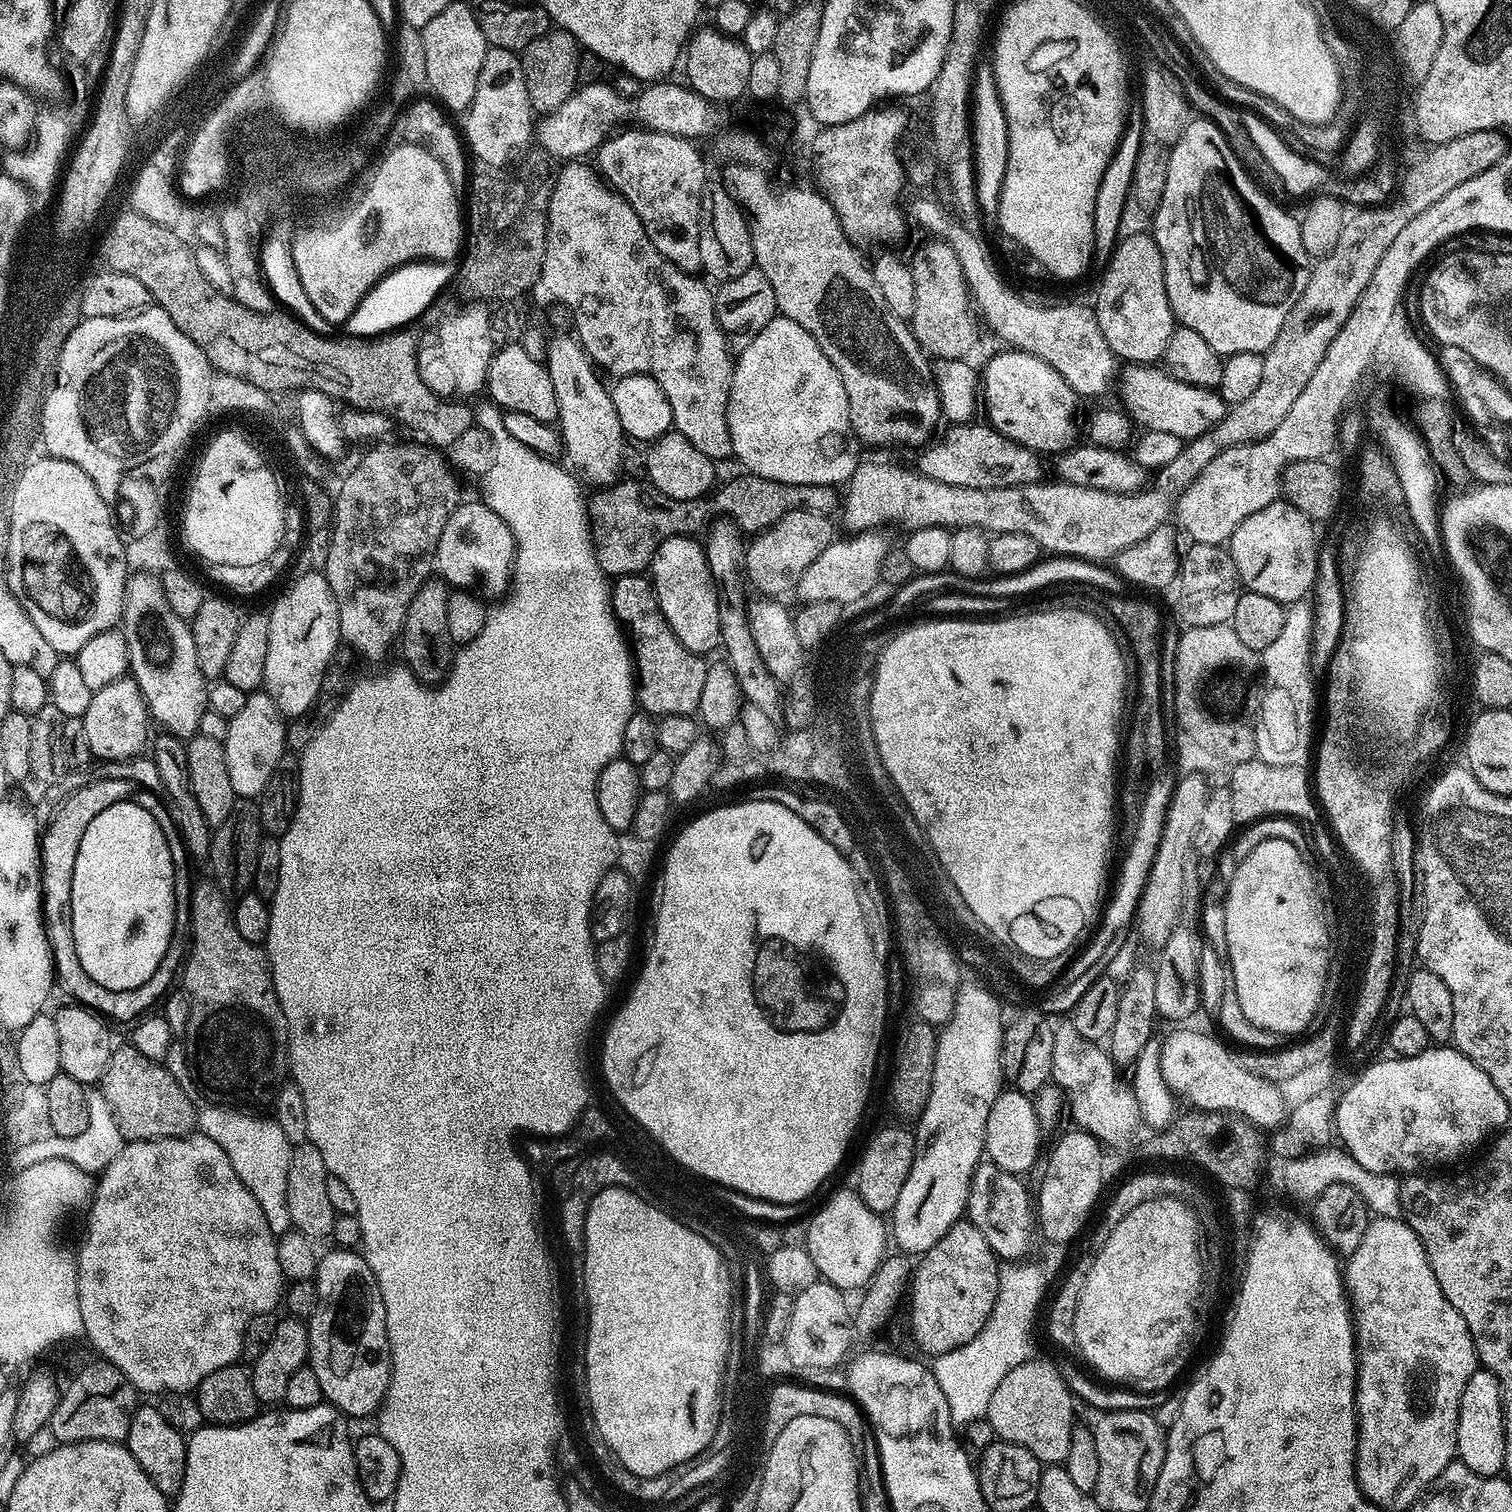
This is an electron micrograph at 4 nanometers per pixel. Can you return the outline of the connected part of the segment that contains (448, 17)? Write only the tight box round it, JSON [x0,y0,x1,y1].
[422,2,490,113]

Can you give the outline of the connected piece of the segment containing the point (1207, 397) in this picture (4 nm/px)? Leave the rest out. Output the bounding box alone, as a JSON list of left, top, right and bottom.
[1122,366,1226,442]

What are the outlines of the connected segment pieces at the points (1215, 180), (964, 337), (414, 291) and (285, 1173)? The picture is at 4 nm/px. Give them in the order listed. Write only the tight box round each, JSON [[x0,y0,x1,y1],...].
[[1154,118,1313,357],[910,238,978,360],[346,266,451,336],[196,1106,294,1237]]

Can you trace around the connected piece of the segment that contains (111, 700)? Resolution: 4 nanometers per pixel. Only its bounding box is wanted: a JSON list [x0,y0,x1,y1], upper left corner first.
[82,674,149,761]

